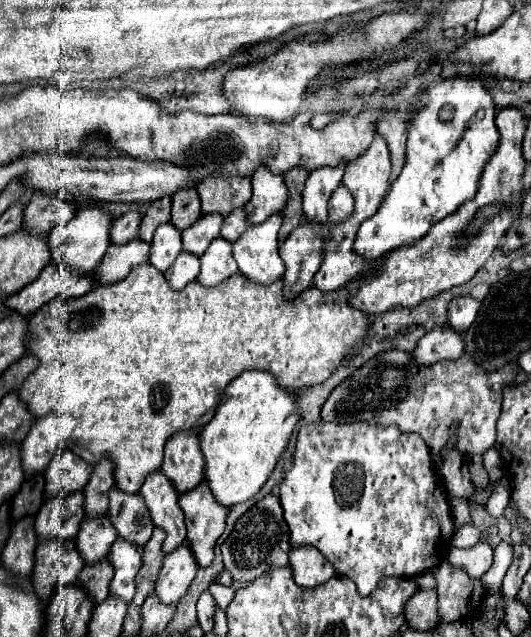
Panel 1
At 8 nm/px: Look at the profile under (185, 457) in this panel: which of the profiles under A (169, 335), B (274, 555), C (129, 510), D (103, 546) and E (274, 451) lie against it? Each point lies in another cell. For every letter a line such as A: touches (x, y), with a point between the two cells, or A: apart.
A: touches (168, 439)
B: apart
C: apart
D: apart
E: touches (202, 454)

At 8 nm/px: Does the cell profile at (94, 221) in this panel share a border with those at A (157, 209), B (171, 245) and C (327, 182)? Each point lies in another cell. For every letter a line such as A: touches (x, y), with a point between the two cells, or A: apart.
A: apart
B: apart
C: apart

